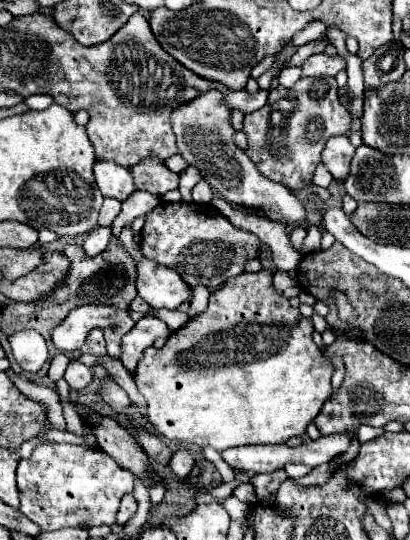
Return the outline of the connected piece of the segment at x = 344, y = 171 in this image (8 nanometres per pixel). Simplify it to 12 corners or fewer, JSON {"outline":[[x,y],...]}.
{"outline":[[346,135],[332,137],[322,163],[334,181],[346,181],[354,145]]}

